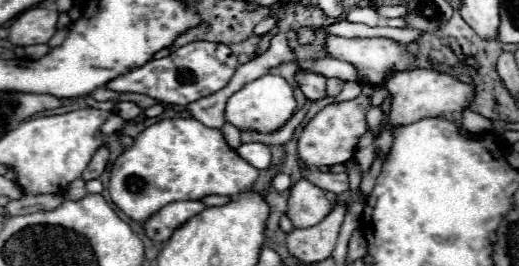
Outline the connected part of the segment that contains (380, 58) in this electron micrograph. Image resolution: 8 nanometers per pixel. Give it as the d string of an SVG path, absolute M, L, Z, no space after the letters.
M331 35L327 47L333 59L353 63L363 79L371 85L381 85L385 75L391 71L409 69L413 57L403 49L401 43L391 39L345 39Z

